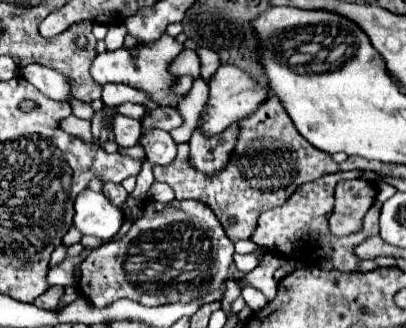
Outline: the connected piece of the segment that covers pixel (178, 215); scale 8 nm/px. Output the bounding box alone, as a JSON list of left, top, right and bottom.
[79,201,233,307]

